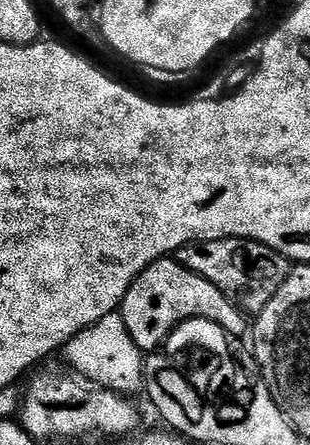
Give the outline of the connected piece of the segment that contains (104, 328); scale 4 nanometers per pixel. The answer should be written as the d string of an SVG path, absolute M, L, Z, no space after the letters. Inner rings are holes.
M114 313L103 317L94 327L83 329L72 339L65 348L63 355L69 358L68 366L86 375L92 383L99 387L106 387L108 391L117 391L119 394L128 396L129 391L140 392L145 378L146 356L131 341L131 333L127 333L127 325L123 325L123 317L120 313Z

